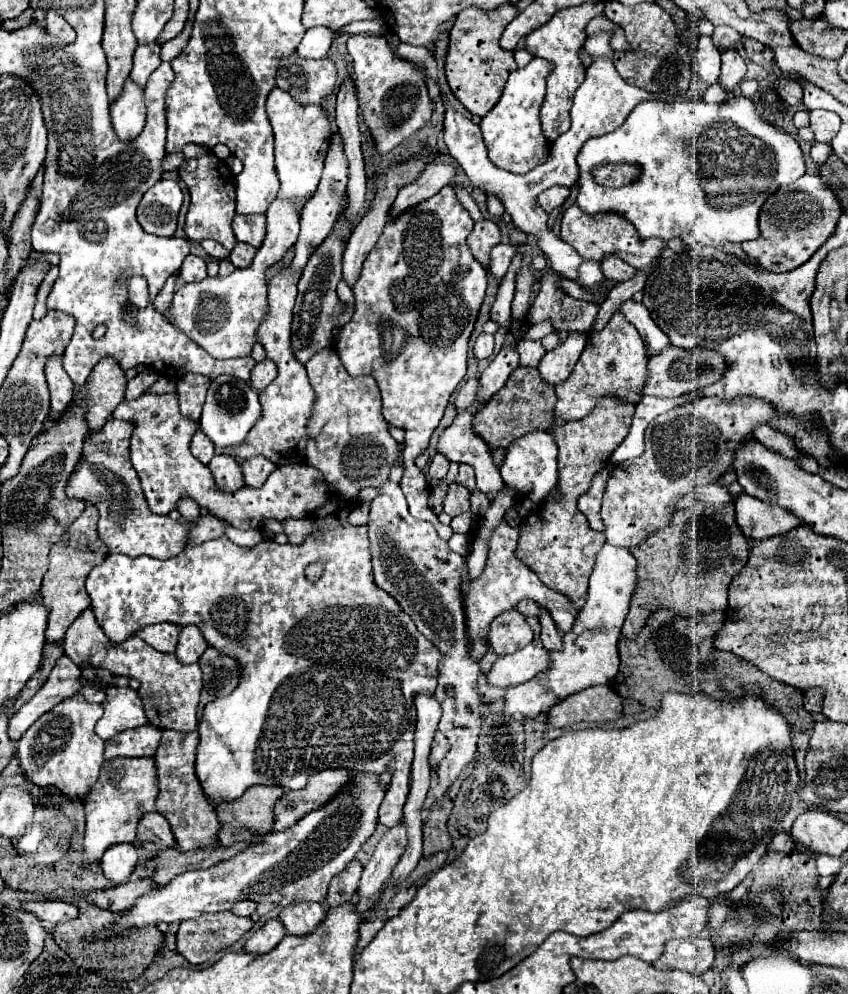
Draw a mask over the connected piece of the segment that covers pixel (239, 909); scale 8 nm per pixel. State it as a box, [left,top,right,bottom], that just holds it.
[232,901,256,917]

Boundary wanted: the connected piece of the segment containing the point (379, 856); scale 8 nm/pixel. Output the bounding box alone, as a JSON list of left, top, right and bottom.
[358,821,408,897]

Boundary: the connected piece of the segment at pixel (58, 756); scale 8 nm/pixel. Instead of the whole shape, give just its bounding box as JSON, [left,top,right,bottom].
[18,691,106,799]

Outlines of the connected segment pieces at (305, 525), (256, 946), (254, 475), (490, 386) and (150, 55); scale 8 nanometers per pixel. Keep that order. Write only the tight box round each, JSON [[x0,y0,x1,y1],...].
[[282,517,314,543],[244,919,286,953],[242,455,276,487],[480,347,518,401],[130,43,160,87]]

